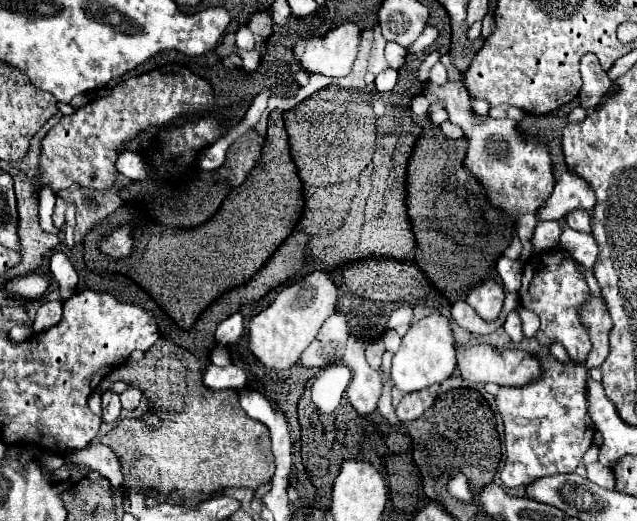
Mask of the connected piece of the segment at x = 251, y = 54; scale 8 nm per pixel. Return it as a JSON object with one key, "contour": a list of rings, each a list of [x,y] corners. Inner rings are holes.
{"contour":[[[235,46],[234,53],[242,59],[243,69],[246,72],[253,72],[260,63],[260,56],[255,49],[246,51]]]}

